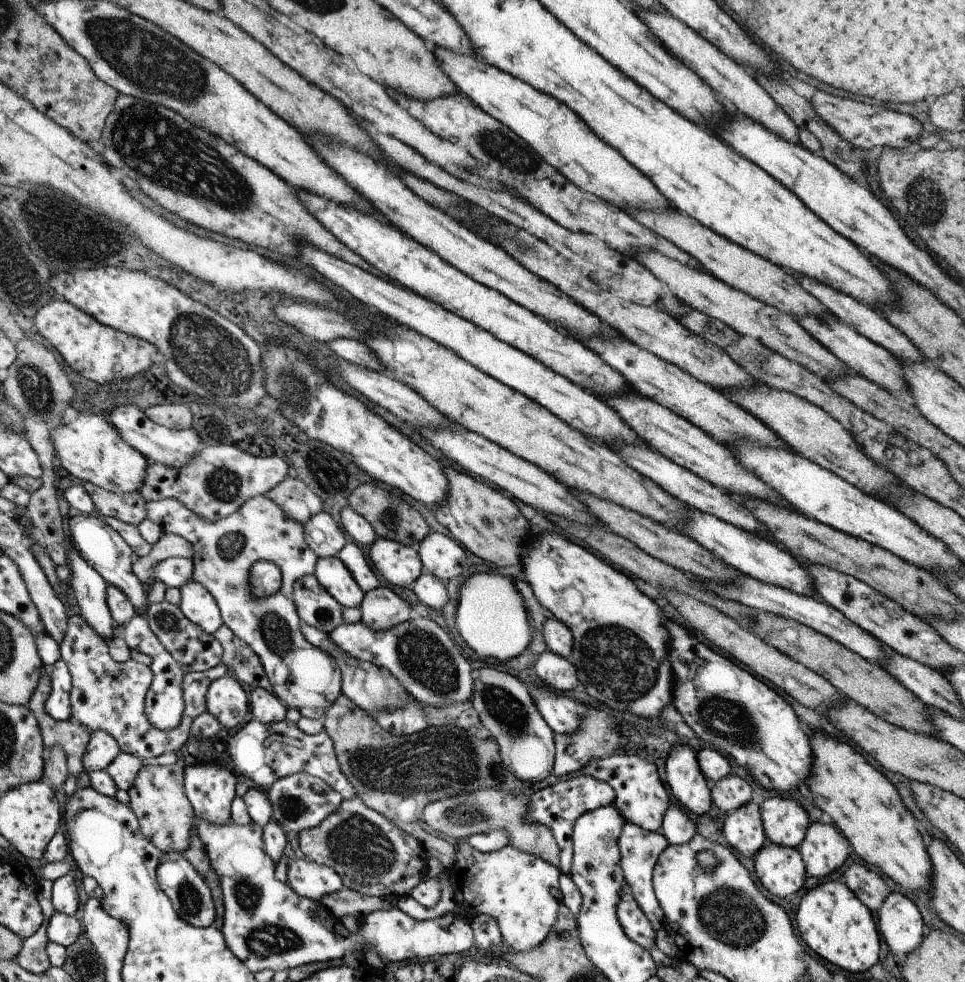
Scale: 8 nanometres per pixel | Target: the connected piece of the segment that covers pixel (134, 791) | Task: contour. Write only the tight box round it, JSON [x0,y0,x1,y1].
[127,762,196,854]

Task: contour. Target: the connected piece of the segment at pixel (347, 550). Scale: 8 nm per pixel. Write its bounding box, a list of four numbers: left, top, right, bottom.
[337,543,380,593]

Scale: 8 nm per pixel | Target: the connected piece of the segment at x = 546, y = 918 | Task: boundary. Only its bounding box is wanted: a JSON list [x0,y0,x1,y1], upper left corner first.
[451,841,562,951]

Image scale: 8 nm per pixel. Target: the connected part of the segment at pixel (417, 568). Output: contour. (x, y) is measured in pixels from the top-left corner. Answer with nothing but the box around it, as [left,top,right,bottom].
[370,537,425,589]

